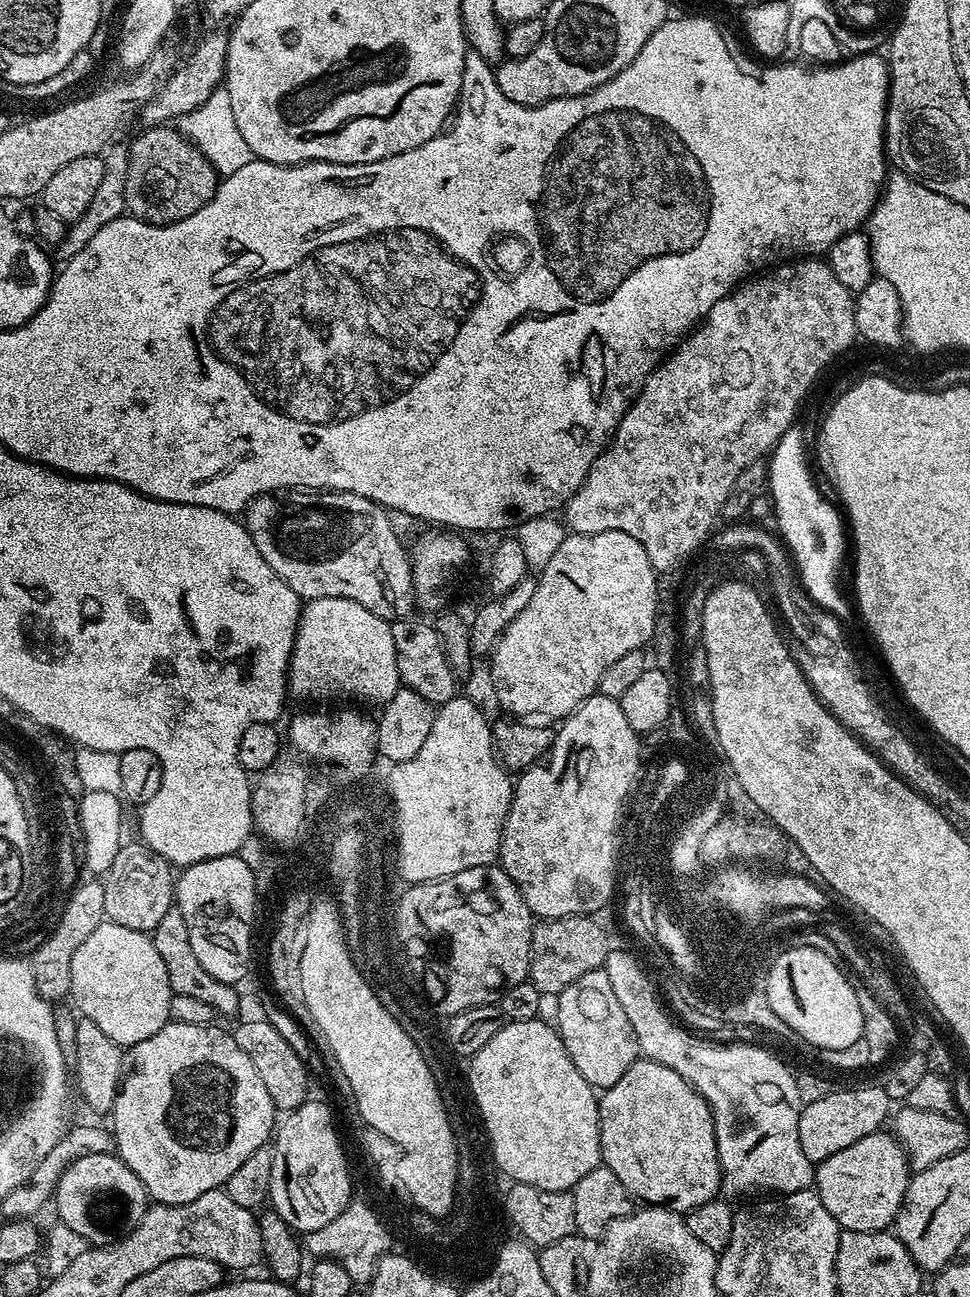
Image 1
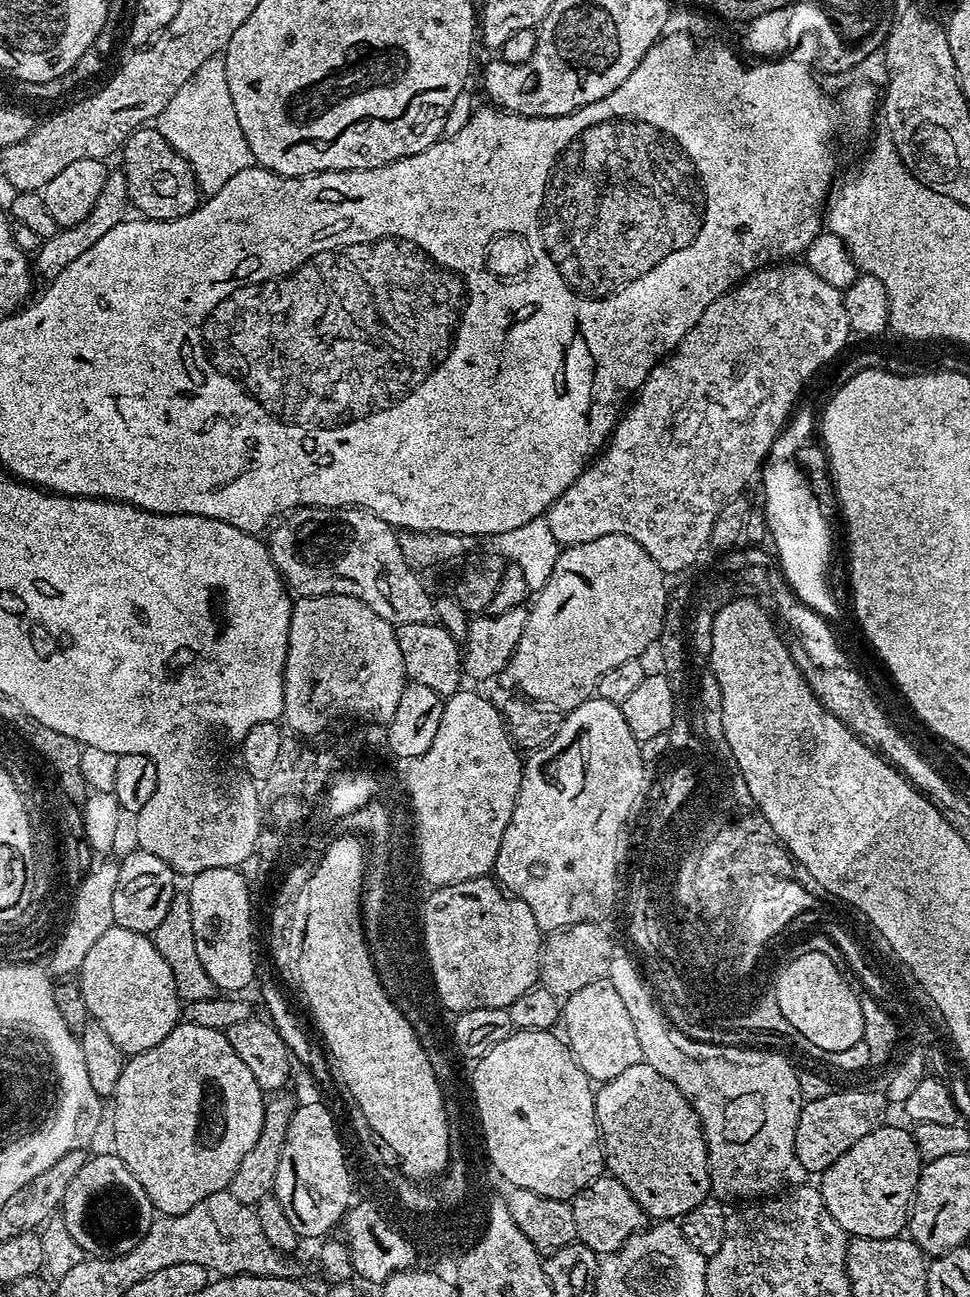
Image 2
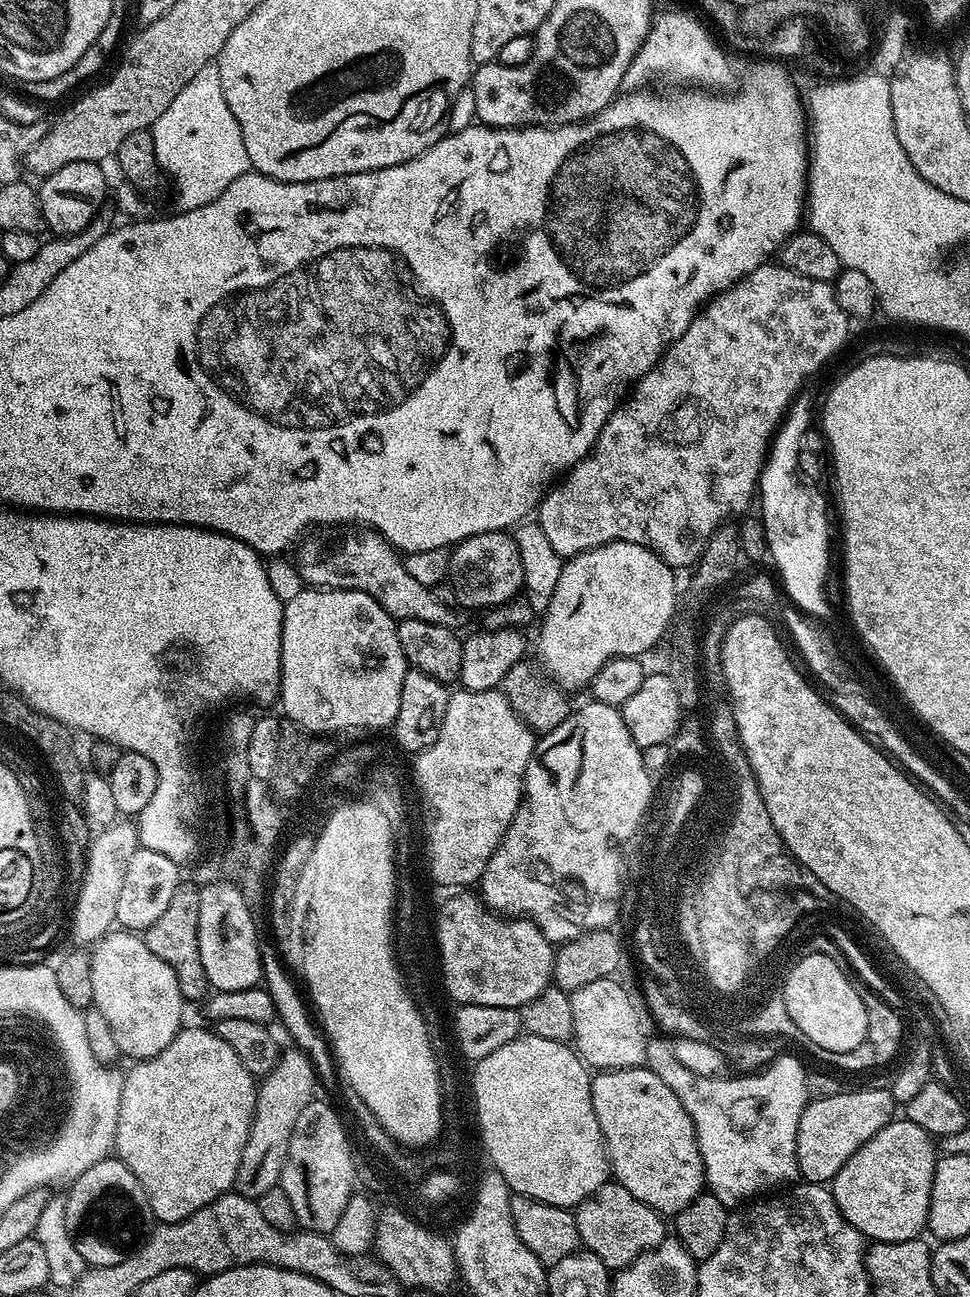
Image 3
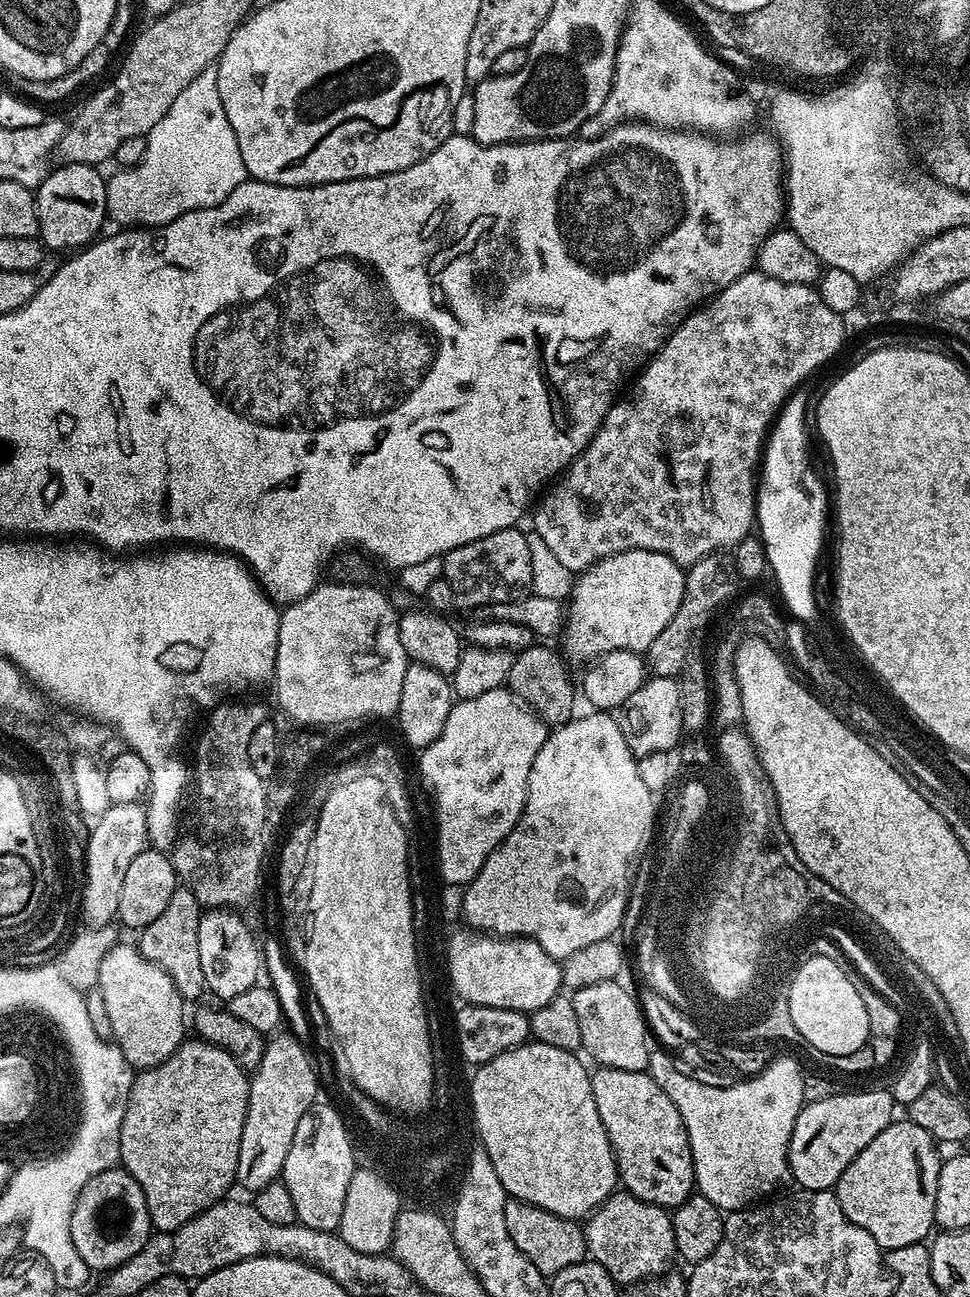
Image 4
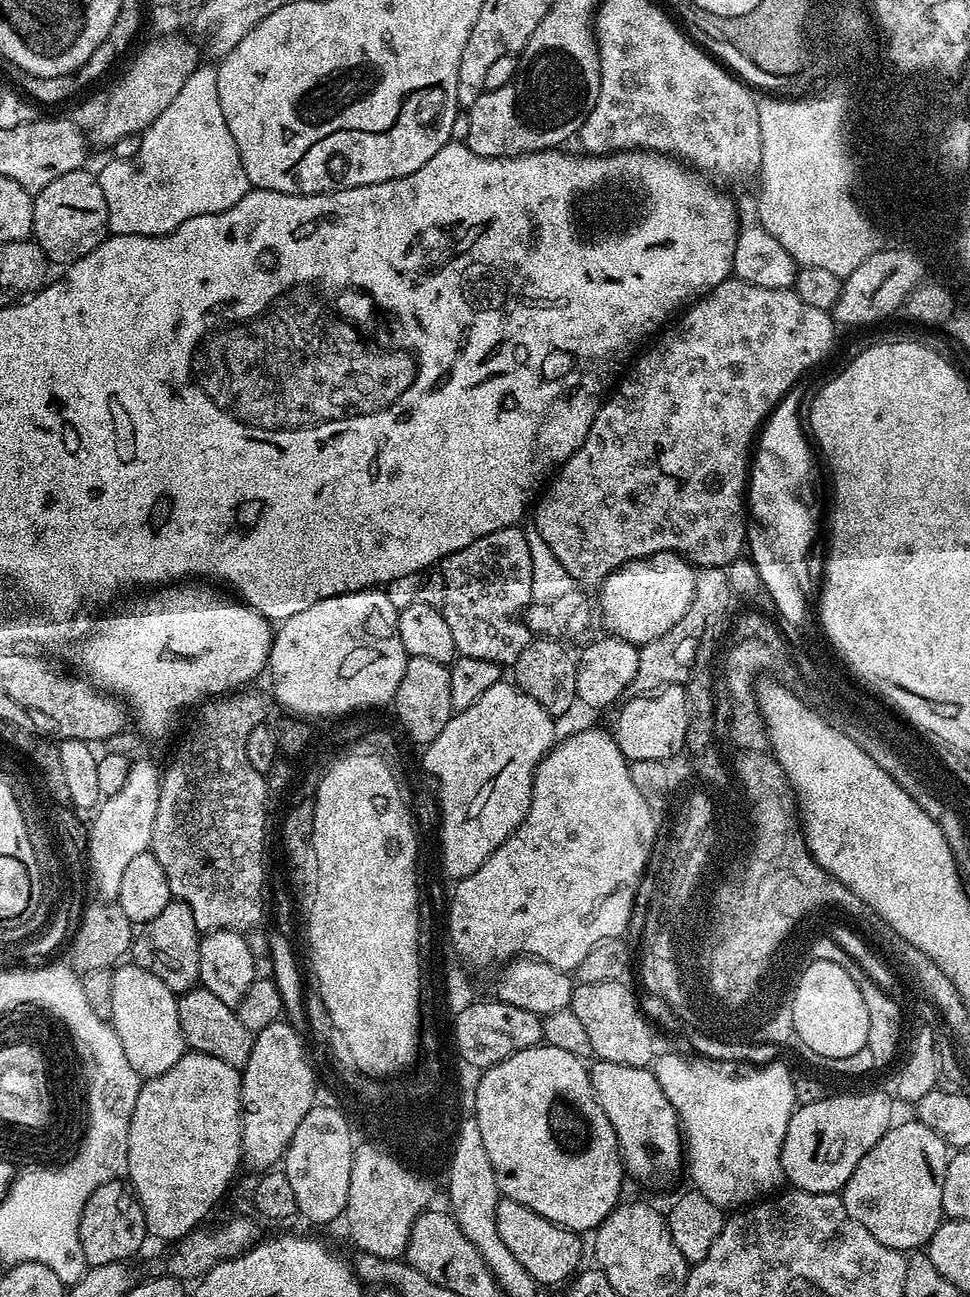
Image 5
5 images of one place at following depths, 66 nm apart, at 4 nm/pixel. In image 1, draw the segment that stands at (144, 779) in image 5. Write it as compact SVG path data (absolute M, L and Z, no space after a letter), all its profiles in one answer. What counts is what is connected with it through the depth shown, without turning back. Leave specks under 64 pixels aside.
M103 883L84 884L72 888L64 910L59 915L55 927L48 933L38 946L38 950L32 953L32 973L38 994L43 1000L49 1002L60 1002L69 995L72 990L70 982L70 962L74 958L74 950L90 936L94 934L97 926L105 923L104 915L104 886Z

